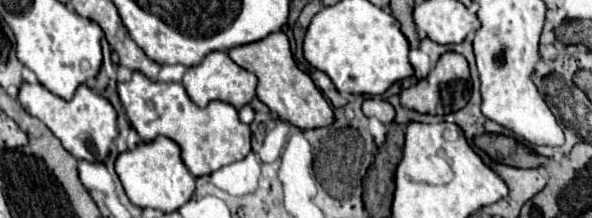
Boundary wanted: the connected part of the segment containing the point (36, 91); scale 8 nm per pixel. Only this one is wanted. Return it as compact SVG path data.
M22 84L18 94L20 104L24 110L44 122L52 134L62 142L62 146L78 160L86 160L90 164L102 164L104 158L110 154L110 146L118 136L118 124L116 124L116 110L112 104L90 90L88 86L80 86L70 102L62 100L60 96L46 90L42 84Z

